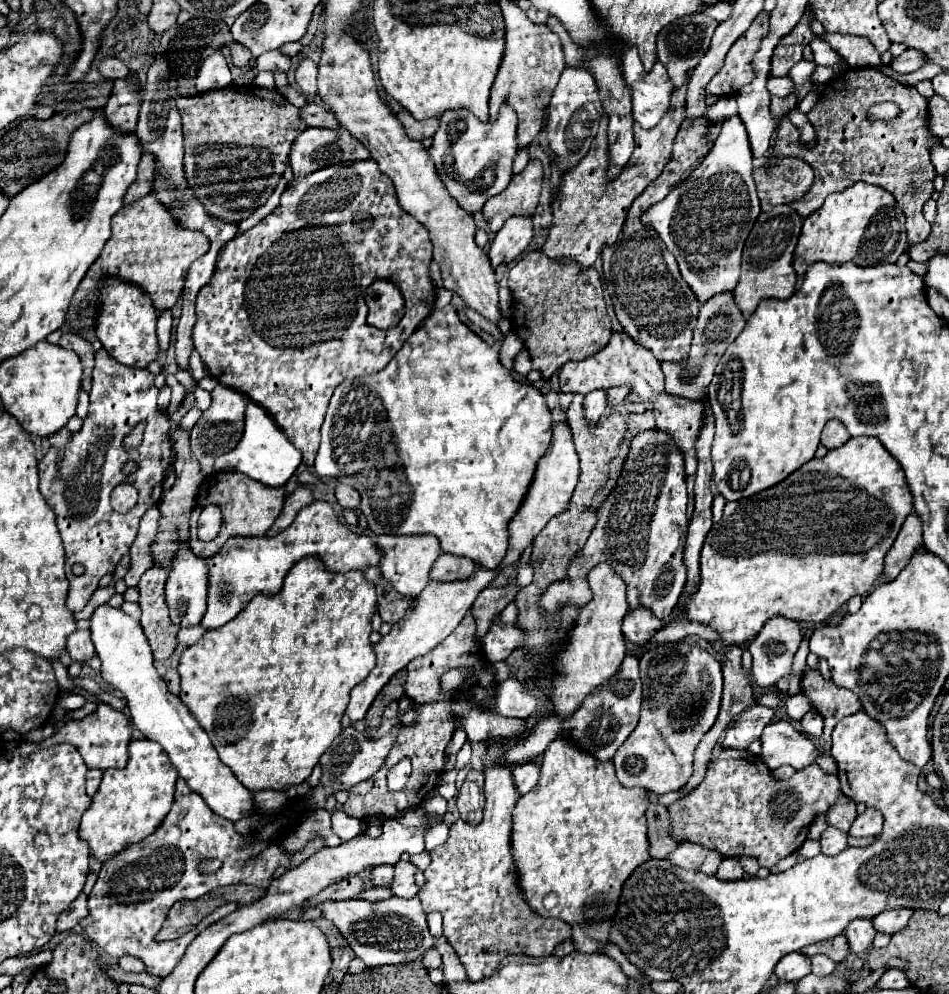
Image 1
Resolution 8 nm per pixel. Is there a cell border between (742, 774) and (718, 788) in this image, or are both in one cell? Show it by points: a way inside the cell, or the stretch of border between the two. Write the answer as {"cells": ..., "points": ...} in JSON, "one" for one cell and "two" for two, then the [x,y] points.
{"cells":"one","points":[[729,781]]}

